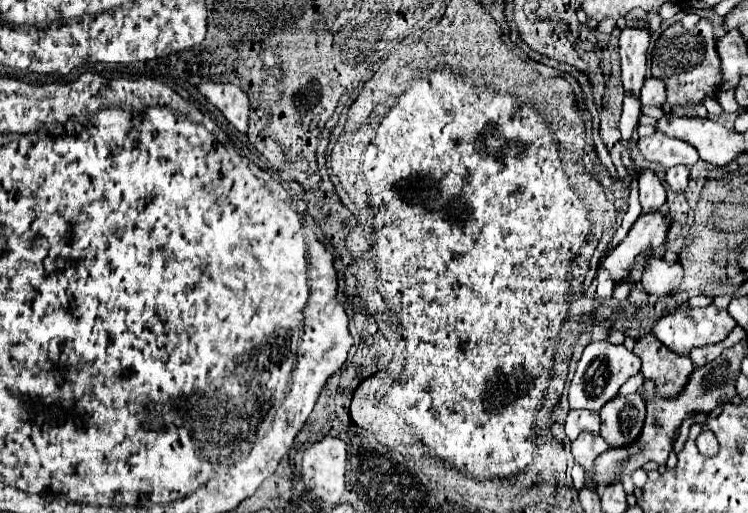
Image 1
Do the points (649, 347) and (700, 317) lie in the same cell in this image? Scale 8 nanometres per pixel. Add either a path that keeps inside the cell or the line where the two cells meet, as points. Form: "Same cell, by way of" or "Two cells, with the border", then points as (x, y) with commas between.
Two cells, with the border (649, 334), (655, 337), (656, 341), (665, 345), (666, 349), (678, 355), (690, 356)

